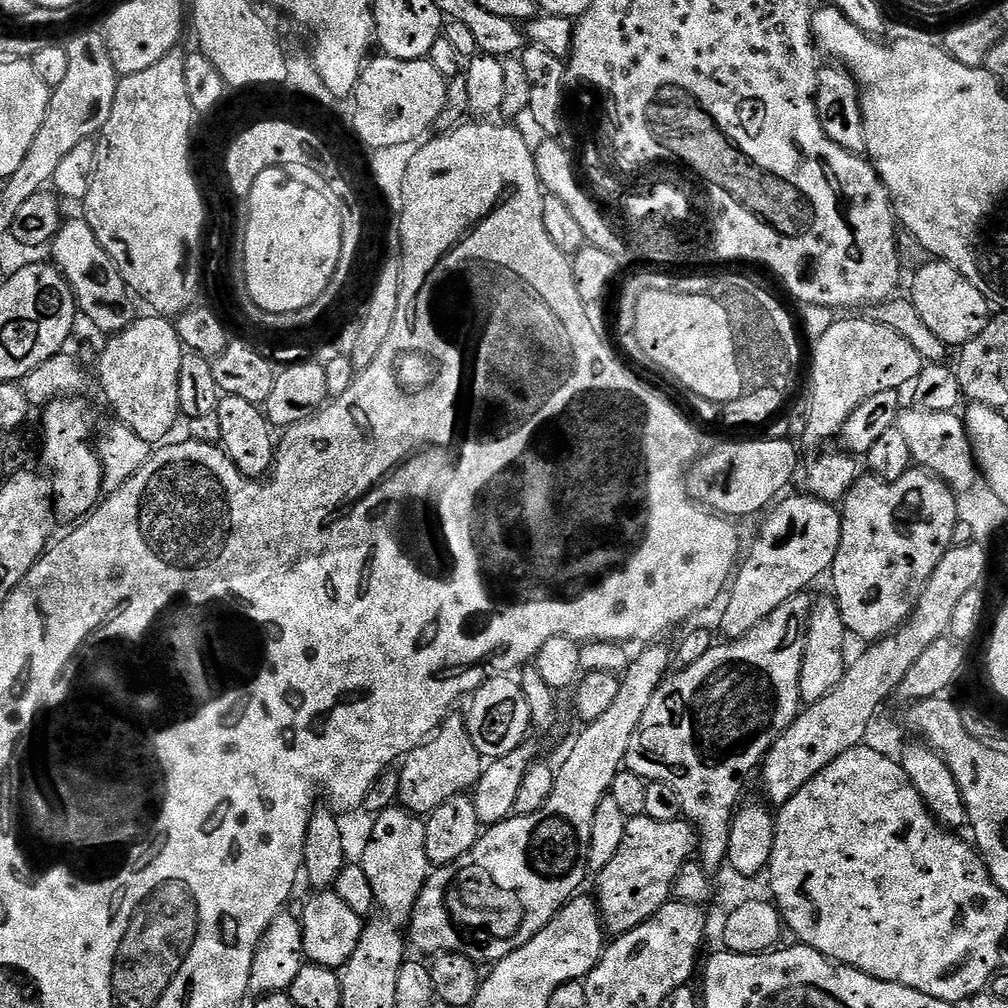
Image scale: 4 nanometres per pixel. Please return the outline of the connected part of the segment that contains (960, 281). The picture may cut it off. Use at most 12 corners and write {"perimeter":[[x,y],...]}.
{"perimeter":[[945,260],[911,280],[918,318],[962,346],[988,325],[988,300]]}

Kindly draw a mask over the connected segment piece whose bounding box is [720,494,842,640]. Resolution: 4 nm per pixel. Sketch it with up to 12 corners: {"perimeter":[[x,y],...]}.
{"perimeter":[[785,495],[723,601],[736,640],[831,569],[841,509]]}

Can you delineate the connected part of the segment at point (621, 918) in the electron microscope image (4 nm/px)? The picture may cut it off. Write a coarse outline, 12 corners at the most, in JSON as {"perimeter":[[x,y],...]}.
{"perimeter":[[631,817],[595,877],[617,937],[673,899],[697,852],[687,819]]}

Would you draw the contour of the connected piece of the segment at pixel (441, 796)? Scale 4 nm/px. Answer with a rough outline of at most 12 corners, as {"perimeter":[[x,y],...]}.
{"perimeter":[[449,714],[403,757],[399,803],[431,814],[471,793],[485,761]]}

